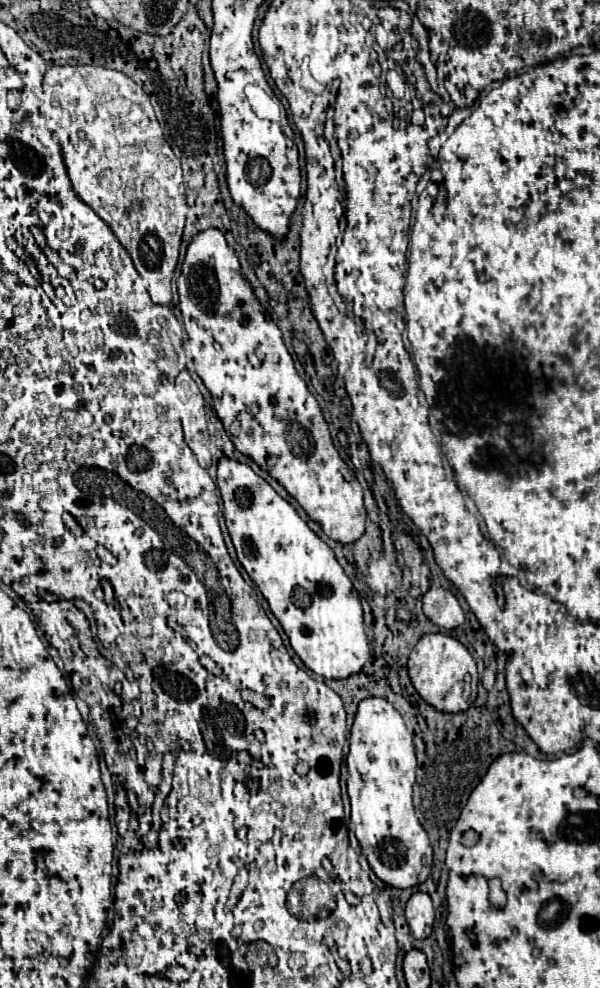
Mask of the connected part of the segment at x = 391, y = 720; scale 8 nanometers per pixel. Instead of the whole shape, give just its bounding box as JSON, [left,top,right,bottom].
[347,697,433,889]

